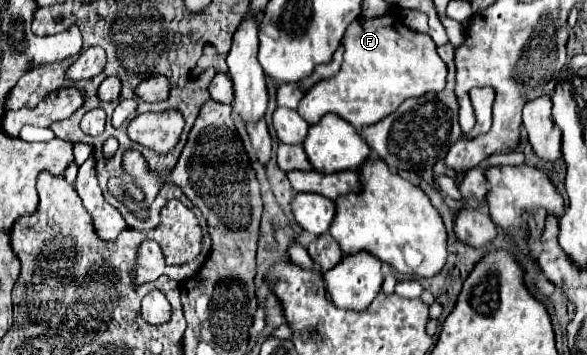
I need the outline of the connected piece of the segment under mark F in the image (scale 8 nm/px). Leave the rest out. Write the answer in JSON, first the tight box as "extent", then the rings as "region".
{"extent":[297,17,447,129],"region":[[[377,17],[377,19],[355,19],[343,39],[345,45],[345,55],[343,55],[343,65],[341,71],[331,77],[319,81],[307,95],[305,101],[301,101],[297,113],[309,123],[315,125],[323,115],[335,113],[341,119],[349,121],[355,129],[369,127],[389,113],[393,113],[405,99],[409,97],[423,97],[425,93],[437,93],[445,87],[445,77],[447,77],[447,67],[443,59],[435,51],[435,43],[429,35],[421,35],[411,31],[399,17]]]}

